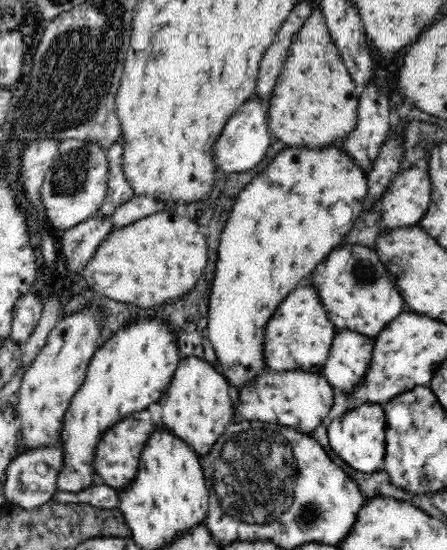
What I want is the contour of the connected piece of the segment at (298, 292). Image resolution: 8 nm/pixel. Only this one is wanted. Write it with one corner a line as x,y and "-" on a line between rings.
309,283
293,289
265,326
263,355
266,370
321,373
336,332
315,287

